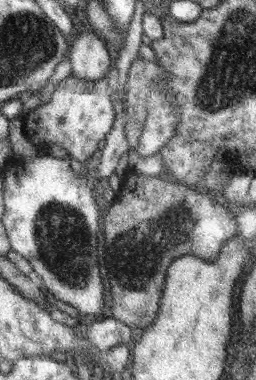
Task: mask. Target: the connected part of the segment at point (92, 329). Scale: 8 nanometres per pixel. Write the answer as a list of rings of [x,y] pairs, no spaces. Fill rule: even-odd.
[[[101,317],[100,321],[93,322],[87,331],[87,339],[97,348],[98,356],[122,344],[131,345],[134,341],[133,327],[117,320],[115,317]]]

